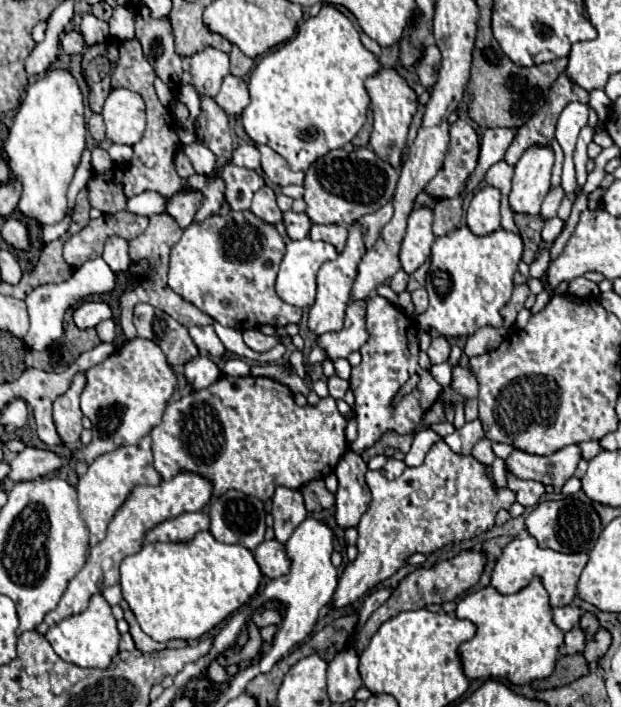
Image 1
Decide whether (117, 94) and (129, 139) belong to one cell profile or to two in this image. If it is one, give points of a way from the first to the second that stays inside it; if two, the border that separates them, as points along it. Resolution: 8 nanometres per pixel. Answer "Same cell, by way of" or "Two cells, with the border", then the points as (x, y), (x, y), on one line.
Same cell, by way of (117, 109), (127, 134)

